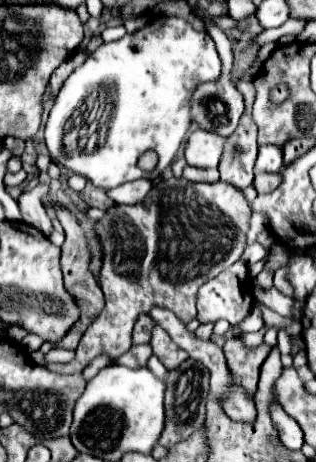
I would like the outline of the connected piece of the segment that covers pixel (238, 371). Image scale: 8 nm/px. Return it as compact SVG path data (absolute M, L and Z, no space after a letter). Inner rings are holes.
M228 339L224 345L228 369L232 369L232 377L236 377L236 385L240 385L248 393L248 397L254 397L256 393L258 371L264 359L268 357L268 353L270 347L266 343L262 343L252 351L246 351L238 339Z

